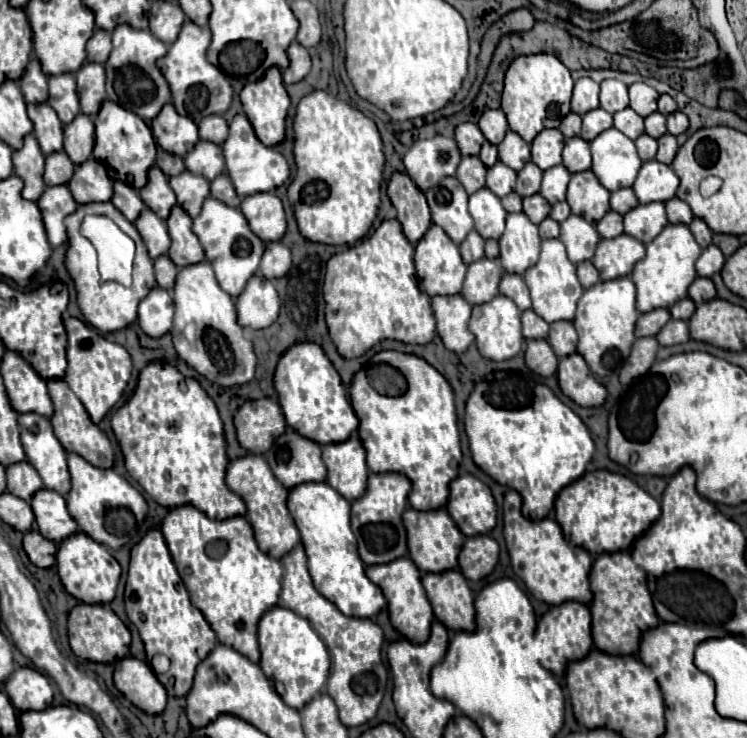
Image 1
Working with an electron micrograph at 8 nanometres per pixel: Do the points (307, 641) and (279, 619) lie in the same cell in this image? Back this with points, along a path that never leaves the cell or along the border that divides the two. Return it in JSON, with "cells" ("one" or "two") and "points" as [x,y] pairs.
{"cells":"one","points":[[306,632],[293,632],[284,613]]}

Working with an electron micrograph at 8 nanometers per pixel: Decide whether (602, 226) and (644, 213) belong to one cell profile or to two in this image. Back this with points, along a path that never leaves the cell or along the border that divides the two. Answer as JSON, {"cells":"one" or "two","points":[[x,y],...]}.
{"cells":"two","points":[[623,215],[624,233]]}

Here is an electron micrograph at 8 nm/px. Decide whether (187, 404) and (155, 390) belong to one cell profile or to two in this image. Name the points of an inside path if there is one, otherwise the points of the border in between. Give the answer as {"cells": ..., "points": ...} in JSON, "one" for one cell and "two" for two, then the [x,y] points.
{"cells":"one","points":[[172,391]]}

